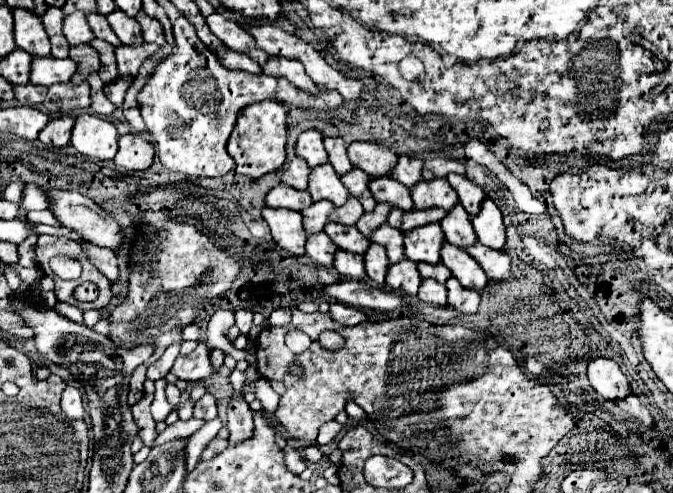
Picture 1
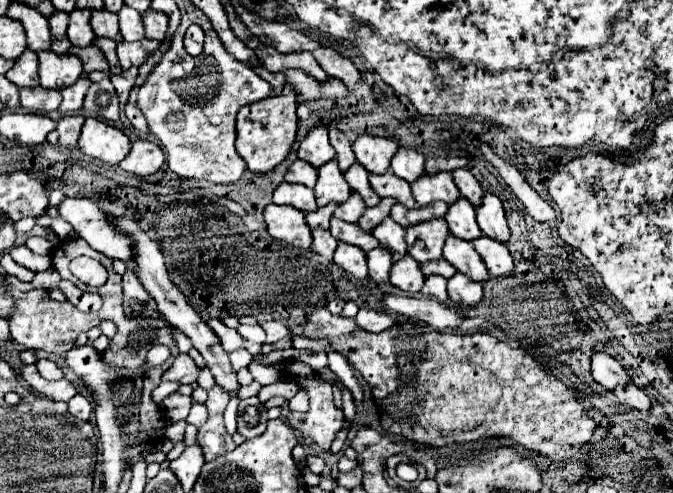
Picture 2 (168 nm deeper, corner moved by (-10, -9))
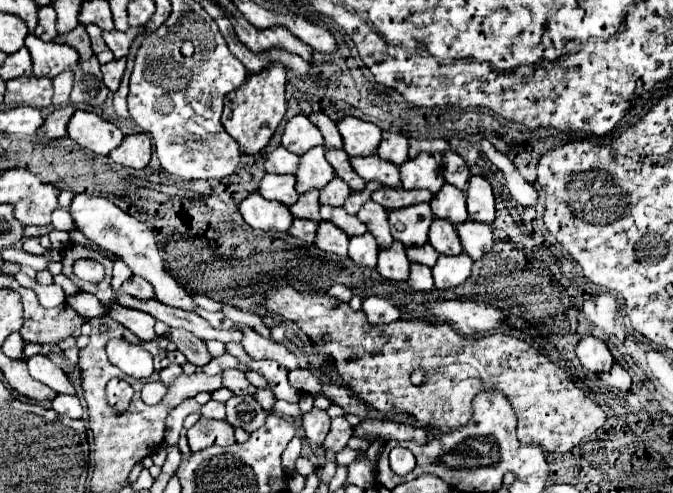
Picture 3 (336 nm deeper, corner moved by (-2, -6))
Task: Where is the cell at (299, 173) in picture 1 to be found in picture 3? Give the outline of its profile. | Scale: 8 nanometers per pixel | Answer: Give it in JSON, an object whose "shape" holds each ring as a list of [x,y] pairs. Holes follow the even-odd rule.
{"shape":[[[280,146],[266,158],[266,172],[270,172],[270,174],[296,174],[298,164],[300,164],[300,156],[292,154]]]}

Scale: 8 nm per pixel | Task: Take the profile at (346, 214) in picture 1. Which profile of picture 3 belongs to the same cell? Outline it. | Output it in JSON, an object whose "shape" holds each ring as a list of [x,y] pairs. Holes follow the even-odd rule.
{"shape":[[[334,178],[326,186],[326,190],[320,190],[320,204],[328,204],[328,206],[340,208],[340,206],[344,206],[348,196],[350,196],[348,184],[344,180],[340,180],[340,178]]]}

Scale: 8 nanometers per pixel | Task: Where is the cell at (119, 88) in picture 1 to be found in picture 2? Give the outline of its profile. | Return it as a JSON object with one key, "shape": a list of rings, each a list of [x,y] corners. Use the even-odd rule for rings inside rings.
{"shape":[[[132,67],[132,69],[128,69],[128,71],[120,73],[120,75],[110,75],[112,85],[114,85],[114,89],[116,89],[118,97],[120,97],[120,107],[126,105],[128,95],[130,95],[130,89],[132,89],[132,85],[136,81],[136,75],[138,75],[138,69],[136,67]]]}

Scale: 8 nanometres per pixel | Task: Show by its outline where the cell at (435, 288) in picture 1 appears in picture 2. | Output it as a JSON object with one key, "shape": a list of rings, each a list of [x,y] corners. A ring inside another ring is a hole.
{"shape":[[[430,275],[426,277],[426,283],[422,287],[422,295],[428,295],[440,303],[448,301],[448,293],[446,293],[446,279],[438,277],[438,275]]]}

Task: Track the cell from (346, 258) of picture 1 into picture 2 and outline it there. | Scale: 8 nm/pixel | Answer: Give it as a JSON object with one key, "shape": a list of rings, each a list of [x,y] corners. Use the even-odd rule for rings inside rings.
{"shape":[[[338,243],[336,247],[336,255],[334,255],[334,263],[338,263],[344,271],[352,273],[356,279],[366,279],[368,277],[368,269],[366,269],[366,257],[360,249],[356,249],[354,245],[348,243]]]}

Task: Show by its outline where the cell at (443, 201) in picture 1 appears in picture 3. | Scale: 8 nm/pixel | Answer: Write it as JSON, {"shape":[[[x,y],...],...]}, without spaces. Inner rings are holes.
{"shape":[[[420,154],[414,160],[408,160],[404,168],[400,168],[400,180],[402,188],[406,190],[426,188],[432,194],[436,194],[436,190],[440,190],[446,184],[444,176],[440,174],[440,166],[430,154]]]}

